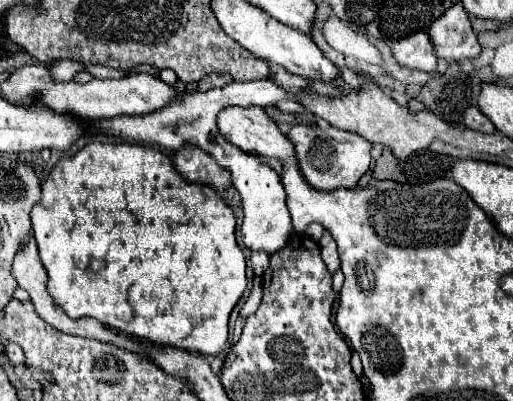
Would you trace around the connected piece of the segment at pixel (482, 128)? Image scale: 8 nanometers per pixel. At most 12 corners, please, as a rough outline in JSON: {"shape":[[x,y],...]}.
{"shape":[[470,106],[464,116],[464,124],[478,132],[494,134],[496,126],[486,116]]}

